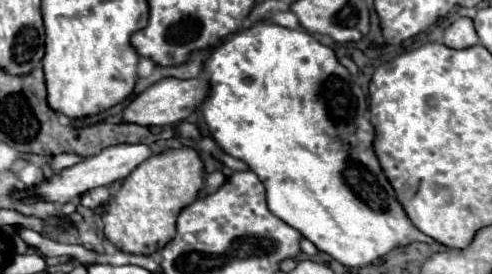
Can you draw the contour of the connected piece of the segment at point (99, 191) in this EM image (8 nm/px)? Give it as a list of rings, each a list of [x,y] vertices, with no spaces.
[[[95,187],[91,191],[87,191],[83,197],[81,197],[81,205],[83,207],[89,207],[93,211],[101,209],[103,205],[107,205],[109,201],[109,189],[107,187]]]

